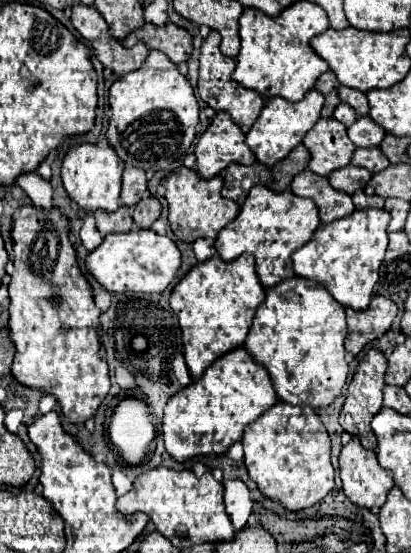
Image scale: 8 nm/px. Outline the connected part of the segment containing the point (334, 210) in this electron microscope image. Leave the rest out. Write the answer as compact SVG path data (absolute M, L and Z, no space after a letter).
M309 168L293 178L291 192L303 198L311 198L319 208L319 218L323 224L339 220L355 210L349 194L335 190L325 176L313 174Z

